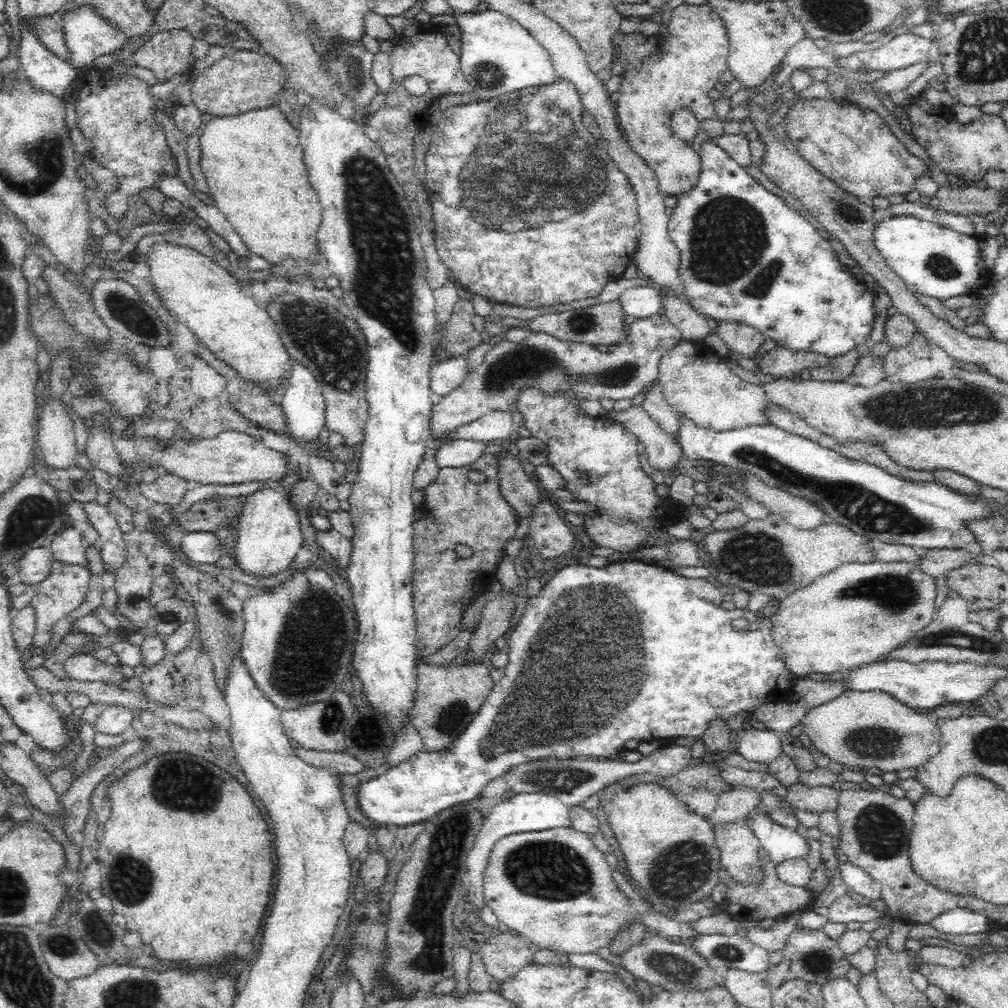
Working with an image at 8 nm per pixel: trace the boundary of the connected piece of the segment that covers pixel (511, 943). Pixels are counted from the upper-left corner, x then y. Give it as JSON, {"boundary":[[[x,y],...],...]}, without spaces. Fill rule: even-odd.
{"boundary":[[[510,934],[492,935],[480,953],[491,979],[500,984],[510,981],[524,966],[534,964],[535,957],[522,940]]]}

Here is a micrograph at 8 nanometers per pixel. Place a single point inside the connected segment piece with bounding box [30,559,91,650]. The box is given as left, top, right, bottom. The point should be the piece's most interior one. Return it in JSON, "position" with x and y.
{"position":[62,592]}

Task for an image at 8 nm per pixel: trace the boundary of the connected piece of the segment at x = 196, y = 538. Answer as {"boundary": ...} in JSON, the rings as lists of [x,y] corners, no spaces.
{"boundary":[[[187,532],[181,542],[182,551],[197,565],[214,565],[223,558],[223,543],[214,532]]]}

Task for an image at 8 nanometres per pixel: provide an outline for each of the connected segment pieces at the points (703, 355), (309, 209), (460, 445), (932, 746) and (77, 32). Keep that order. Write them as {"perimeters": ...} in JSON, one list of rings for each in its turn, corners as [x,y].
{"perimeters":[[[[682,340],[660,360],[660,388],[665,402],[677,414],[685,414],[696,424],[712,430],[730,430],[750,424],[769,424],[764,404],[770,401],[762,385],[740,379],[726,359],[713,352],[702,352],[691,341]]],[[[277,106],[252,109],[236,117],[214,117],[199,133],[201,171],[206,177],[214,205],[240,235],[248,252],[265,258],[272,265],[286,259],[296,259],[301,264],[306,261],[312,264],[324,262],[317,243],[318,230],[323,220],[322,205],[309,181],[299,134],[296,134]]],[[[452,438],[436,450],[434,459],[440,469],[460,468],[483,456],[484,448],[484,442]]],[[[881,691],[843,693],[835,700],[827,701],[817,708],[811,709],[801,722],[806,736],[809,736],[815,746],[828,754],[833,762],[840,762],[854,770],[865,771],[869,768],[879,768],[882,772],[898,772],[910,768],[917,769],[932,760],[939,751],[942,733],[938,728],[937,719],[928,712],[918,712],[902,704],[890,694]]],[[[90,6],[66,14],[63,31],[73,68],[92,67],[98,56],[122,50],[130,42],[121,28],[111,26]]]]}

